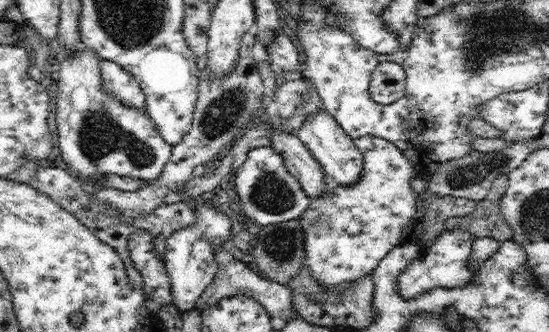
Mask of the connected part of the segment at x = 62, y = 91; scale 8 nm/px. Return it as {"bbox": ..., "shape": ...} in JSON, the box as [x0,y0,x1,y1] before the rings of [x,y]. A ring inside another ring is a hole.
{"bbox":[53,47,172,184],"shape":[[[82,47],[53,68],[59,87],[56,121],[62,160],[71,173],[87,182],[98,184],[98,177],[103,174],[156,180],[169,162],[172,146],[161,138],[145,111],[124,106],[102,90],[101,62],[95,50]]]}

